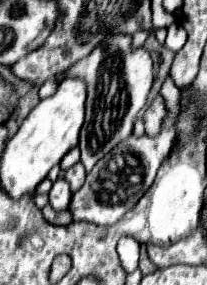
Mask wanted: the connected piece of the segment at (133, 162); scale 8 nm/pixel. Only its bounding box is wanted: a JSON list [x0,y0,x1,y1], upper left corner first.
[69,76,180,225]

